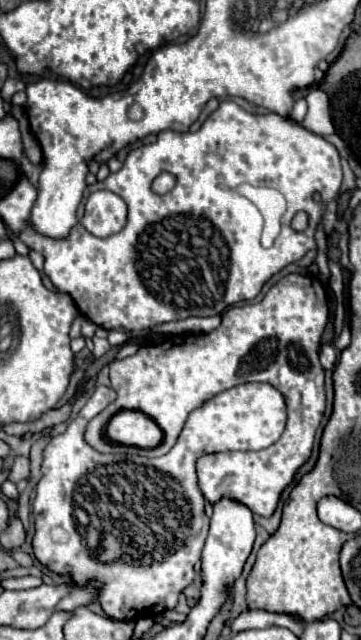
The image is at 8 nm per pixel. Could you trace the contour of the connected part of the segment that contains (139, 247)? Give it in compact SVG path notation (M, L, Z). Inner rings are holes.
M221 102L219 108L203 122L201 130L197 130L197 132L173 132L173 130L163 130L163 132L159 132L157 142L145 144L145 146L139 146L139 148L131 150L129 156L127 156L127 160L123 162L123 168L121 168L119 172L109 174L109 178L105 178L103 182L97 182L97 184L85 188L85 194L83 194L85 198L83 198L83 202L81 202L79 208L77 208L77 216L81 216L81 218L83 218L85 200L87 200L87 196L89 196L91 192L95 192L95 190L101 190L101 188L113 190L117 196L121 196L121 198L127 202L127 206L129 206L127 226L125 226L119 234L113 234L113 236L109 236L109 238L95 238L95 236L89 234L85 228L81 228L81 224L75 224L75 226L69 230L69 234L67 234L65 238L53 240L53 238L49 238L49 236L43 236L43 234L35 232L33 226L27 226L27 242L25 242L25 244L27 244L31 250L37 250L37 252L41 252L41 254L47 258L47 266L43 268L43 272L49 276L49 280L55 284L55 288L59 288L61 292L67 292L67 294L75 300L79 312L81 312L85 318L89 318L91 322L95 322L97 326L105 328L105 330L141 332L141 330L153 328L153 326L157 326L157 324L165 324L165 322L173 322L173 320L183 320L183 318L189 318L189 316L217 316L217 314L221 314L227 306L231 306L231 304L235 304L235 302L255 298L255 296L261 292L263 284L265 284L273 274L277 274L277 272L279 272L281 268L285 268L287 264L297 262L299 258L303 258L305 252L317 248L317 246L315 246L315 240L313 240L315 226L317 226L317 222L321 220L321 216L323 216L323 212L325 212L325 208L327 208L327 202L333 200L333 198L339 194L339 186L341 186L341 178L343 178L343 174L341 174L341 162L339 162L339 160L341 160L341 158L339 158L339 152L337 152L337 148L335 148L331 142L327 142L325 138L321 138L321 136L317 136L317 134L305 130L301 124L297 124L297 122L291 120L289 116L281 116L281 114L275 114L275 112L269 112L269 114L251 114L251 112L243 110L241 106L237 106L235 102ZM161 172L173 174L173 176L177 178L177 184L175 184L175 188L173 188L171 192L167 192L167 194L163 194L163 196L155 196L155 192L151 190L151 178L155 178L155 176L161 174ZM315 192L321 194L321 198L323 198L321 202L313 202L313 194L315 194ZM239 195L240 206L227 204L227 202L225 202L225 200L232 202ZM299 210L303 210L303 212L309 214L309 228L303 230L303 232L295 232L295 230L291 230L291 226L289 226L293 214L299 212Z

